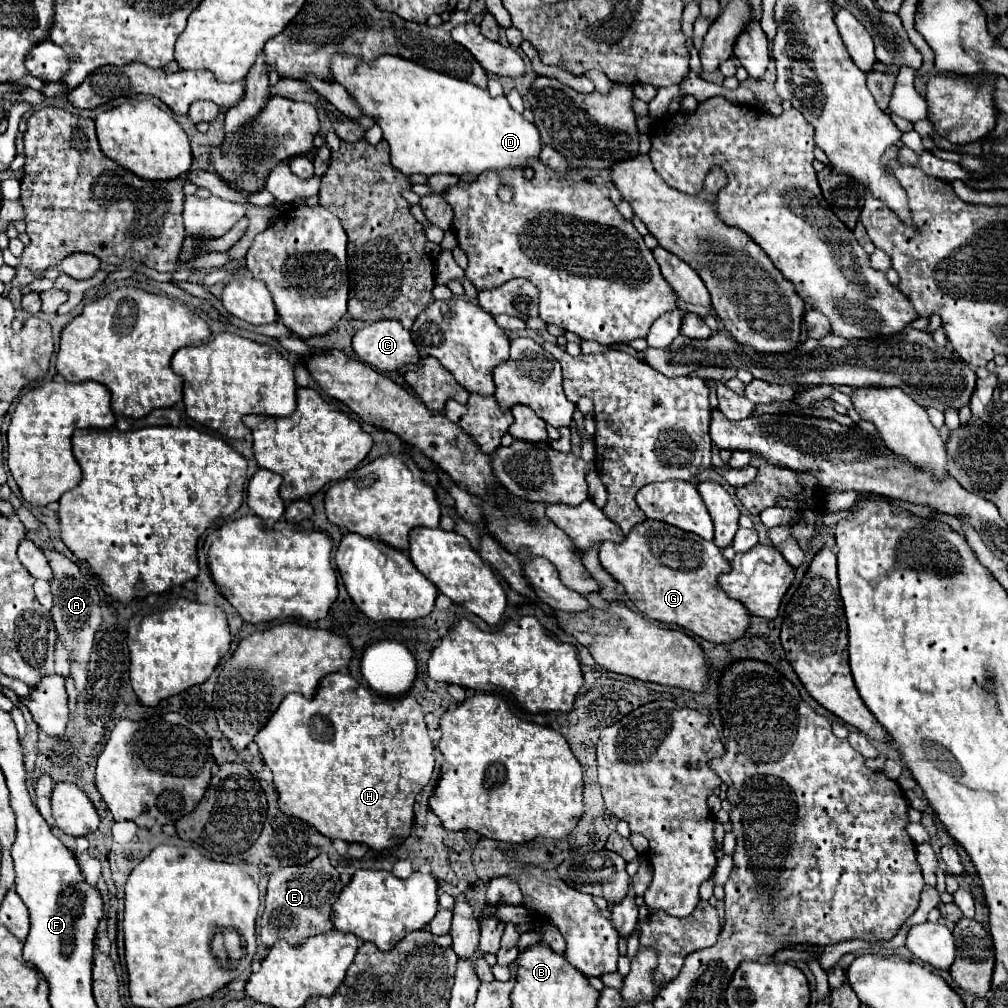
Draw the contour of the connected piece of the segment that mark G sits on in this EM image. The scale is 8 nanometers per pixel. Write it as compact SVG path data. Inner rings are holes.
M646 519L644 523L636 525L636 529L632 529L632 533L624 539L622 545L616 545L612 541L606 541L604 545L600 545L600 563L618 583L624 585L632 603L646 617L650 617L654 621L678 625L678 627L692 631L698 637L718 643L718 645L732 643L732 641L744 637L746 629L750 627L748 609L740 601L730 599L718 585L718 575L726 573L730 569L730 563L722 557L722 551L714 543L704 541L702 537L698 537L694 533L686 533L686 531L676 529L662 521Z

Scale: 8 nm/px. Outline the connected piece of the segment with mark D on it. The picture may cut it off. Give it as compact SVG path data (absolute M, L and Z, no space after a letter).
M336 53L332 55L330 69L334 81L350 93L362 115L372 117L376 125L382 127L382 137L390 145L390 163L396 165L396 169L406 177L414 173L422 173L426 177L434 173L480 175L484 171L520 167L528 159L536 159L540 155L540 133L536 125L516 113L504 95L492 99L486 89L460 79L452 79L450 75L432 71L420 63L390 53L380 55L372 63L358 61L350 53Z

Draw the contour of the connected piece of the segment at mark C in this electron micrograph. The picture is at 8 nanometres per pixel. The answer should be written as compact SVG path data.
M398 321L370 323L356 331L352 347L362 363L378 371L396 371L402 365L416 365L420 359L410 331Z

